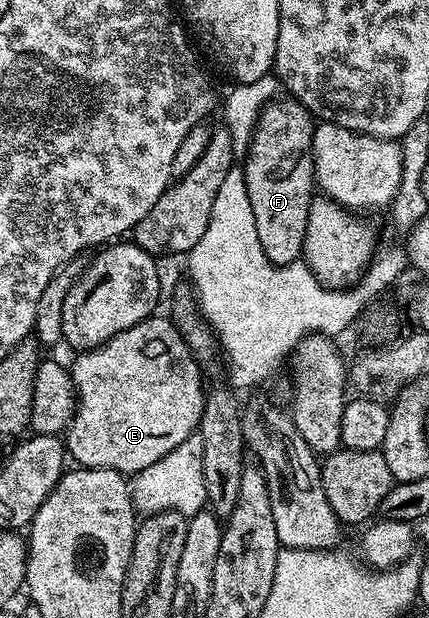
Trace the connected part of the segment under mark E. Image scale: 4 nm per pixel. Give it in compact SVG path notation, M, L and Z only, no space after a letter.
M152 316L141 320L137 324L133 324L133 328L125 328L125 332L117 332L117 336L113 336L105 344L74 355L75 363L70 363L69 369L71 382L75 386L77 401L75 403L75 415L71 417L71 422L65 431L65 449L72 463L88 470L115 470L124 476L134 476L141 473L145 468L149 468L149 464L157 464L157 460L161 460L161 456L173 452L173 448L177 448L177 444L181 444L189 435L198 431L205 401L203 378L199 375L198 364L200 365L200 363L197 361L196 355L192 354L191 349L185 344L185 340L174 321L170 317L159 317Z

